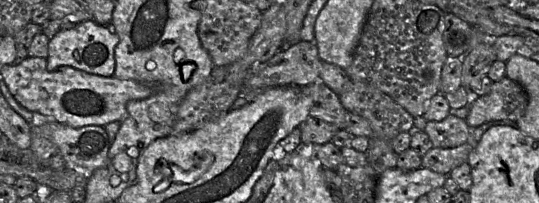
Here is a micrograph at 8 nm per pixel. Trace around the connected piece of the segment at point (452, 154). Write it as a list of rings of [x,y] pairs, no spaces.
[[[468,143],[455,148],[433,147],[422,157],[422,167],[447,176],[454,168],[468,161],[473,148]]]

